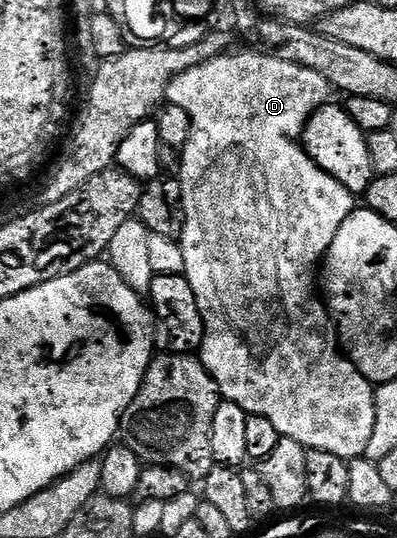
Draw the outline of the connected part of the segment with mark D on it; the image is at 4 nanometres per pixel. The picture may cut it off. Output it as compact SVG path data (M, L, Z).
M232 52L230 55L206 61L177 75L167 88L166 100L172 105L181 107L181 111L185 111L191 120L191 137L187 140L187 149L191 151L195 148L203 149L203 157L184 156L180 160L177 174L183 192L181 244L185 255L185 267L182 276L187 278L189 287L193 287L193 295L201 311L203 320L201 360L207 368L207 374L217 383L222 400L237 403L237 407L244 409L250 416L269 419L269 423L277 427L280 437L297 439L297 443L304 445L307 450L329 451L329 455L337 455L344 459L362 457L365 447L369 447L369 438L373 435L375 389L372 382L365 380L361 371L357 371L355 364L337 348L332 333L333 318L328 313L326 304L317 300L317 270L326 257L341 223L345 223L345 219L349 219L349 215L355 212L357 202L348 189L337 183L337 179L333 179L325 171L321 171L321 167L312 163L301 144L307 121L322 105L328 104L330 97L327 96L332 96L333 90L325 78L317 75L317 71L309 71L309 67L300 67L297 63L285 63L281 59L266 57L264 53L246 52Z

